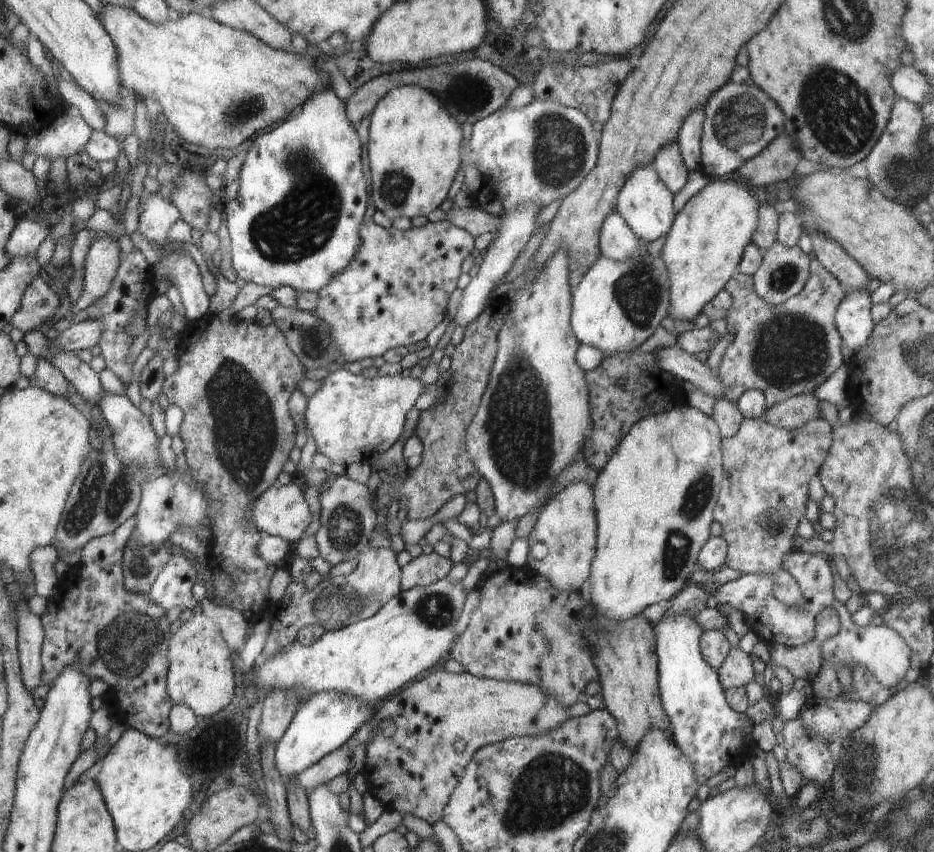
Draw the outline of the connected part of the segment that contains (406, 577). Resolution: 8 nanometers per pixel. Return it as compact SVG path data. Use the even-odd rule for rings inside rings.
M436 550L430 554L422 554L413 558L401 568L402 591L428 586L435 580L444 579L453 566L450 556L441 555Z

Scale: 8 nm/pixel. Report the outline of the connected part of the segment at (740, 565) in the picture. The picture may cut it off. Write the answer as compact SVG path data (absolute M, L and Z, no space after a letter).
M763 417L759 419L742 419L742 424L738 427L738 432L734 436L731 436L727 439L721 439L721 451L722 451L722 460L723 460L723 473L725 476L722 479L721 487L719 490L719 497L716 501L713 517L716 522L720 522L722 526L721 536L726 539L727 542L727 557L725 564L734 568L734 570L739 570L743 574L746 573L766 573L767 575L772 576L774 587L773 595L782 603L786 604L793 609L800 609L805 600L803 599L802 591L800 590L797 580L790 574L786 572L786 569L783 567L783 562L785 561L785 556L789 555L790 551L798 549L798 544L800 539L797 535L798 522L800 518L805 515L806 502L808 502L808 482L811 478L819 472L821 464L824 462L826 453L829 451L831 440L832 440L832 426L828 423L827 420L821 419L820 417L812 419L811 421L806 421L801 427L795 428L794 430L787 431L783 428L778 428L769 422L766 422Z

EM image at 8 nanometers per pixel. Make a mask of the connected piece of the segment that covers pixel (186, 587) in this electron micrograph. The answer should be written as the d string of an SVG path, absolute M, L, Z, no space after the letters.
M182 553L172 554L169 563L157 574L149 595L167 611L175 606L192 610L198 605L192 595L192 586L198 576L197 565Z

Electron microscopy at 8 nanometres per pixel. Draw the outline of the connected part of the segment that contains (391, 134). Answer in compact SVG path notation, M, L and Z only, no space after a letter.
M402 86L389 90L370 113L368 164L372 175L370 195L376 210L380 210L390 220L400 216L414 218L427 216L436 210L447 198L456 172L461 168L463 136L458 122L432 91L422 86Z

